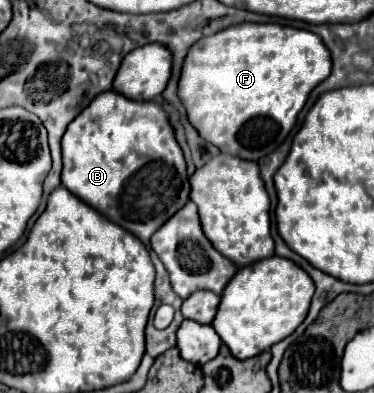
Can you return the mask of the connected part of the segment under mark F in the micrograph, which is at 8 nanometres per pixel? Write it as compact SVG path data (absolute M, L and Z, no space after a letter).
M243 22L189 48L177 96L203 140L217 146L221 154L257 162L285 140L309 92L329 74L331 56L317 34L279 24Z

